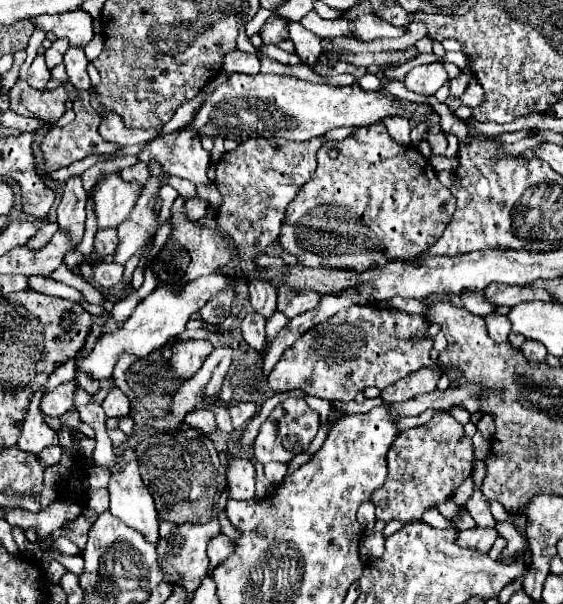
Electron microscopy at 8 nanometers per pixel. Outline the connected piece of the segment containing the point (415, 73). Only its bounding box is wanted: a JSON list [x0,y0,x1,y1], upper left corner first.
[403,61,449,95]

